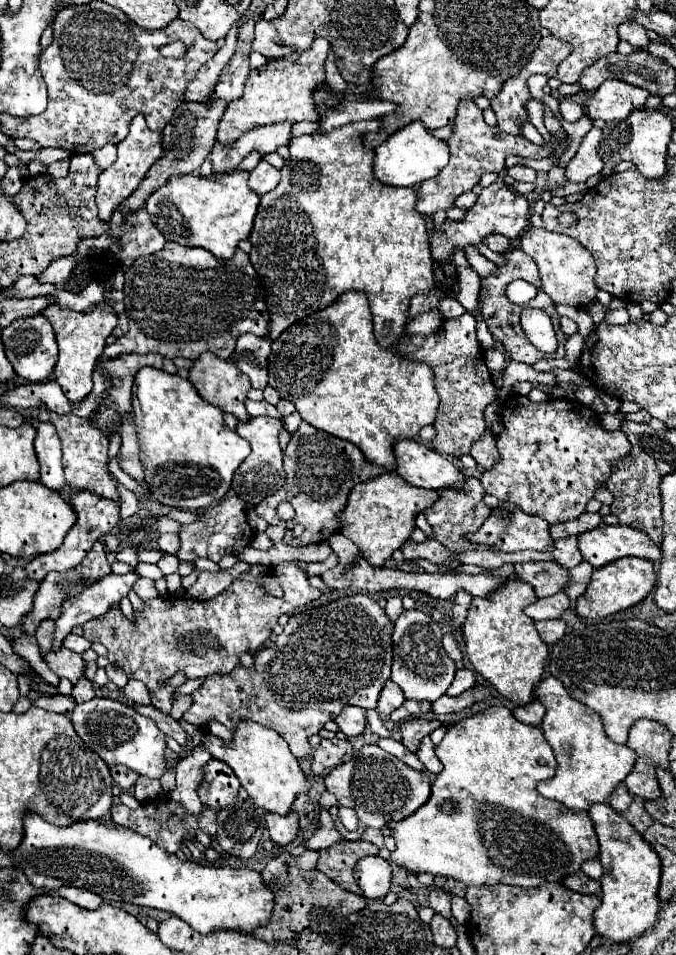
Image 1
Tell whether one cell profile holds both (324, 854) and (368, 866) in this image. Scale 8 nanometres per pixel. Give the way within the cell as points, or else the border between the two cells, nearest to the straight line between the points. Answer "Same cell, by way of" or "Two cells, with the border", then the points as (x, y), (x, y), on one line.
Two cells, with the border (362, 896), (361, 886), (355, 881), (354, 878), (354, 870), (357, 861), (359, 861), (359, 859), (362, 859), (363, 857), (375, 856), (378, 854)

